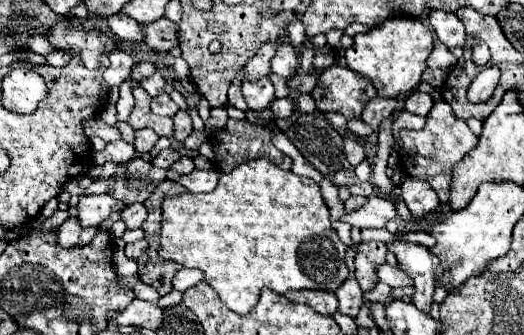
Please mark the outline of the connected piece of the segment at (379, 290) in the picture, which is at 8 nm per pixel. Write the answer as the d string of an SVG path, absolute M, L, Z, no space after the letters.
M377 283L375 289L371 289L369 293L365 293L365 299L369 299L371 303L381 303L381 305L387 305L391 303L395 297L391 295L391 287L387 287L385 283Z

